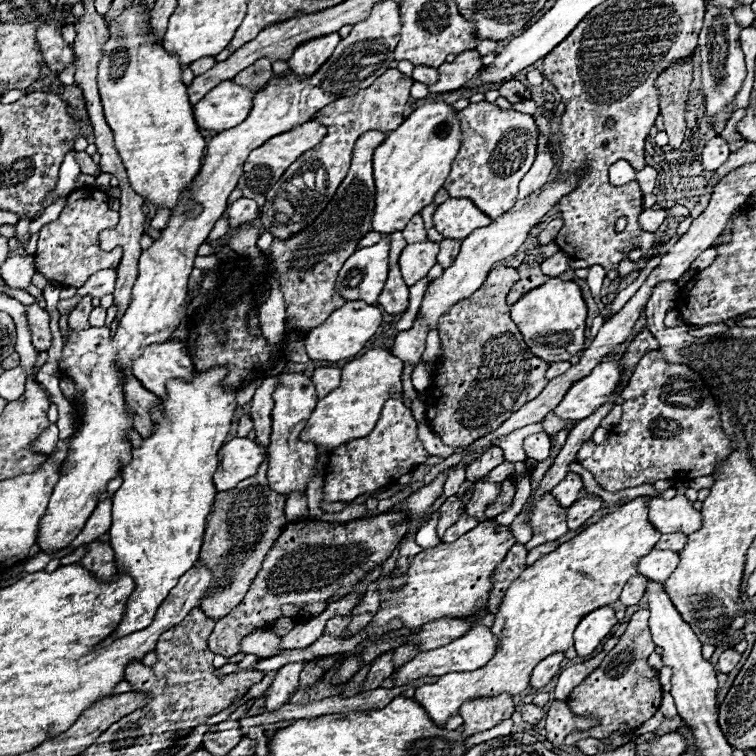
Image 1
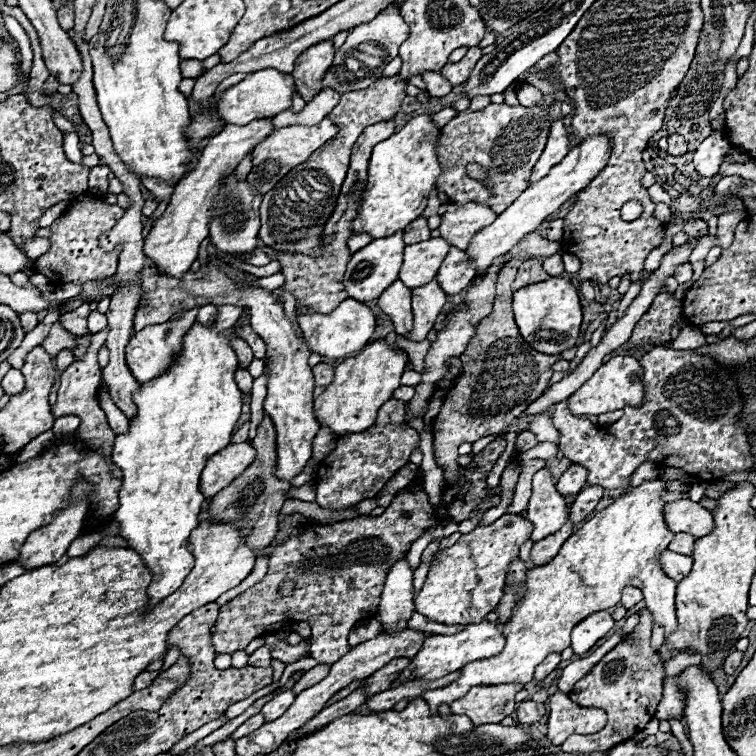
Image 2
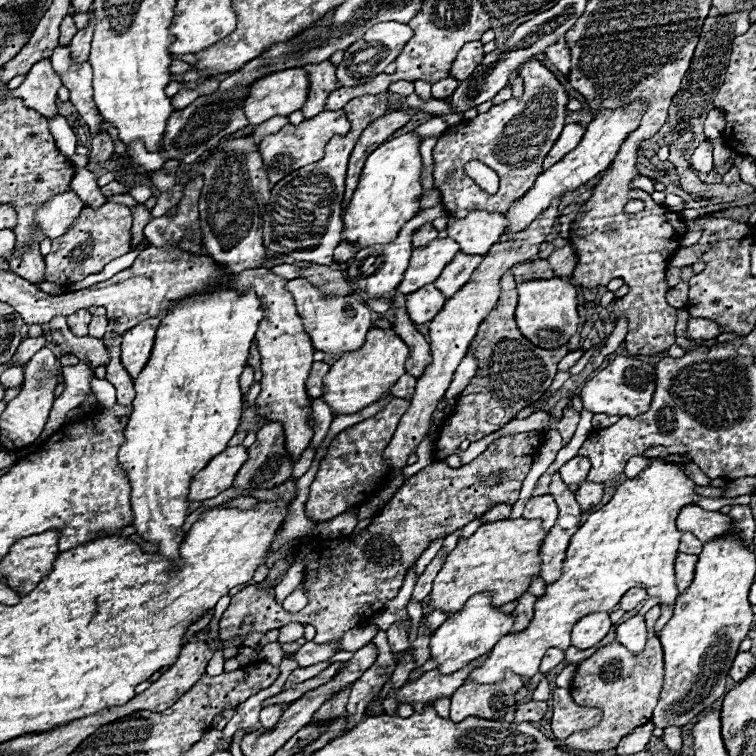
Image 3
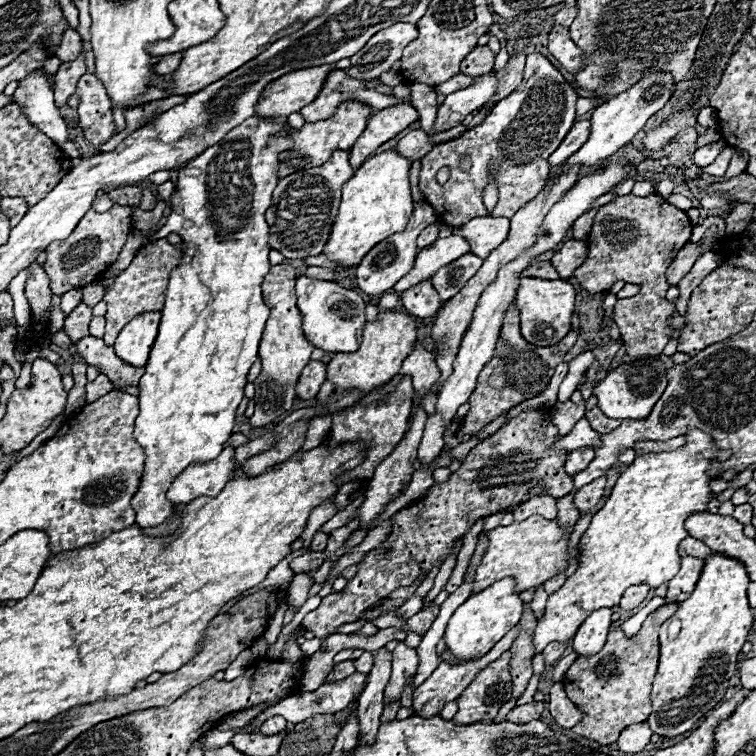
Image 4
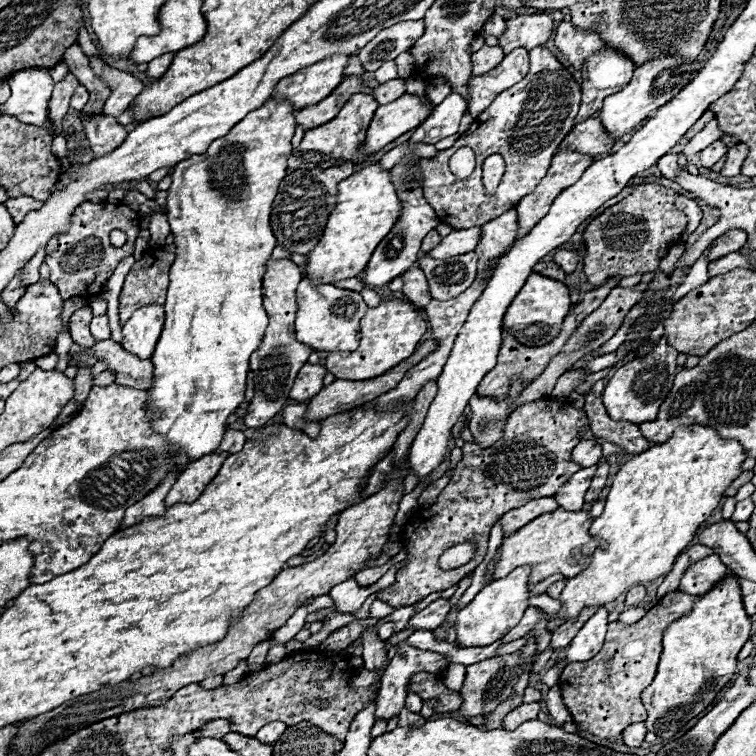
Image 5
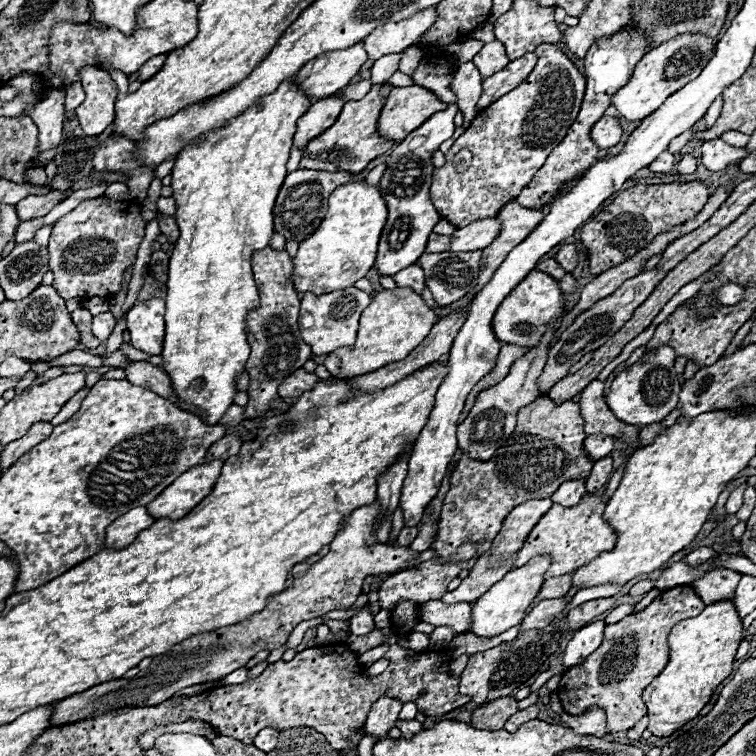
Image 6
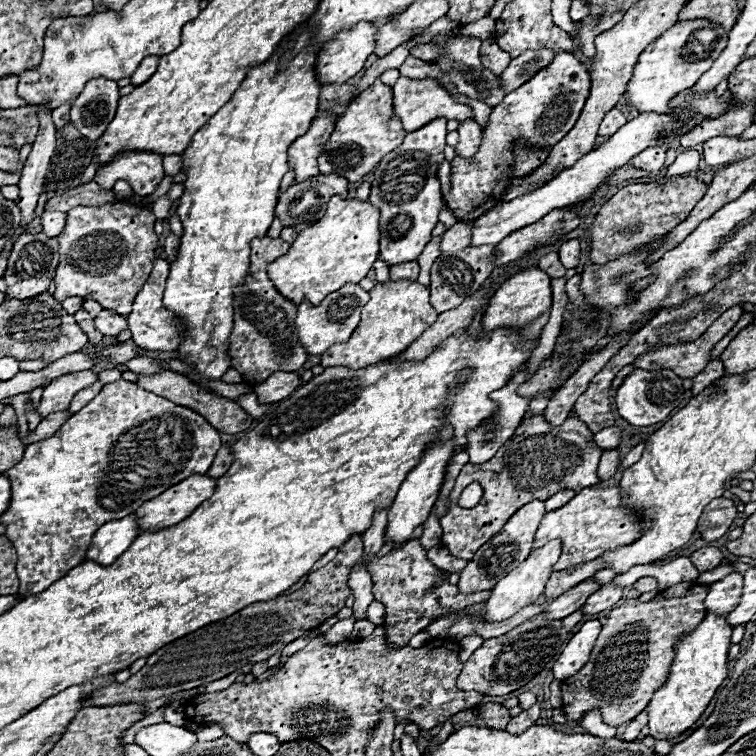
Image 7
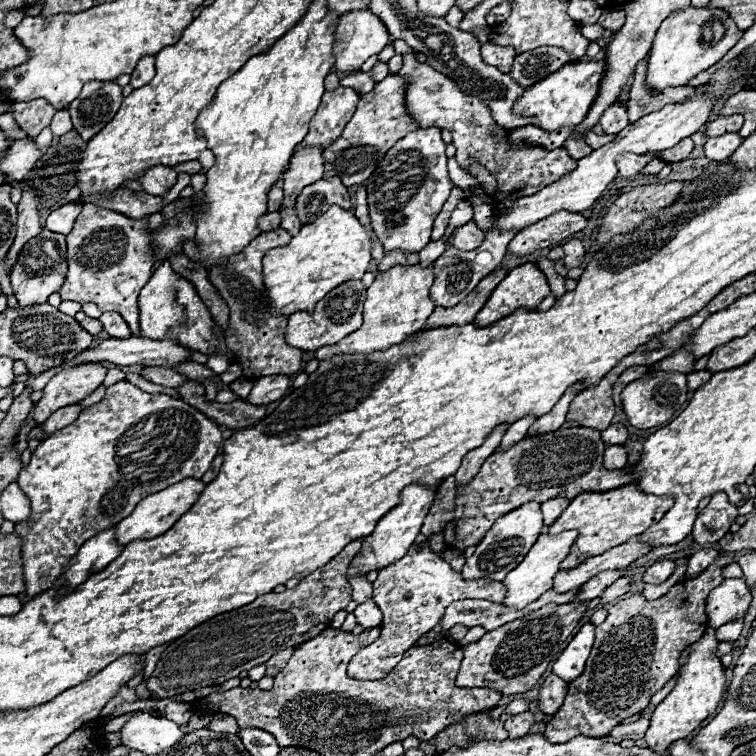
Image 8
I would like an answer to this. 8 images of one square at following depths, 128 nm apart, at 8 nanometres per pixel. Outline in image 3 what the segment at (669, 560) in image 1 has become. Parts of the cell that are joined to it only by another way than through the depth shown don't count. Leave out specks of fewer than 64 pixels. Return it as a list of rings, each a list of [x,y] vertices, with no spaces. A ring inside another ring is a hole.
[[[678,554],[674,560],[674,572],[676,572],[676,584],[678,590],[684,592],[690,586],[690,580],[694,576],[694,564],[696,564],[698,556],[690,556],[690,554]]]

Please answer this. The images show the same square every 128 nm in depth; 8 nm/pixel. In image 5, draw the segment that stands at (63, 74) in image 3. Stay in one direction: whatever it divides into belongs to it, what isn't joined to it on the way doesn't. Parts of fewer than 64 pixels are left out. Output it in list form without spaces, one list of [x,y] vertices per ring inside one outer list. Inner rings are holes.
[[[86,114],[82,116],[82,126],[96,156],[112,152],[128,136],[126,128],[118,124],[114,116],[108,114]]]

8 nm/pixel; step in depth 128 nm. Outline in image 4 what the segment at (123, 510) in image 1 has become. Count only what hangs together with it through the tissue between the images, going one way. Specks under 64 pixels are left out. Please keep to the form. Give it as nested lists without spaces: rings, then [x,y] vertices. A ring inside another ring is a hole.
[[[252,116],[228,136],[210,146],[206,152],[186,162],[178,174],[176,194],[172,196],[172,212],[168,222],[148,241],[166,238],[170,232],[180,234],[184,240],[184,258],[170,274],[166,302],[162,308],[160,330],[152,346],[146,372],[140,378],[140,414],[136,418],[134,440],[146,454],[142,482],[132,496],[132,508],[136,510],[136,524],[140,528],[154,528],[164,524],[174,514],[174,502],[166,498],[170,484],[196,462],[214,460],[224,442],[230,438],[238,404],[244,396],[246,376],[254,360],[258,358],[258,344],[268,320],[268,308],[262,302],[260,284],[270,270],[268,262],[268,224],[264,212],[270,206],[272,190],[278,184],[274,178],[278,150],[290,148],[290,140],[274,138],[286,124],[274,122],[274,118]]]

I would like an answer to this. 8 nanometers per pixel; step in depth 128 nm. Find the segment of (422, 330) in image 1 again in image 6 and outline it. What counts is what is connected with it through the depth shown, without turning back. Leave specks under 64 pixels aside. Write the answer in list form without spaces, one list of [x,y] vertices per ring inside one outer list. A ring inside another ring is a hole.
[[[412,264],[410,268],[404,268],[402,272],[394,274],[394,280],[396,280],[398,288],[412,288],[416,294],[422,294],[422,290],[426,286],[424,272],[416,264]]]

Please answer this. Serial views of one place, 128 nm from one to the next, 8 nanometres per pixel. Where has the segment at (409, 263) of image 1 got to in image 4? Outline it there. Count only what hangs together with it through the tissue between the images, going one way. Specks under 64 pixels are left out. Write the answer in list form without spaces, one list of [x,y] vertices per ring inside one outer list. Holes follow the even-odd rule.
[[[448,236],[448,238],[438,238],[434,244],[422,248],[416,256],[414,268],[402,278],[398,280],[398,284],[394,284],[394,290],[398,294],[402,294],[404,290],[430,280],[442,266],[450,264],[452,260],[458,260],[458,256],[468,254],[468,242],[462,236]]]

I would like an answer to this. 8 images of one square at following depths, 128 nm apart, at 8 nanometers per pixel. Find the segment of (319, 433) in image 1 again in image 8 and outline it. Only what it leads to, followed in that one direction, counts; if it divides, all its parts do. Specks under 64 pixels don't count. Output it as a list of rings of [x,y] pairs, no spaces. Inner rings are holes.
[[[394,266],[388,272],[378,272],[374,284],[368,288],[364,302],[364,322],[362,326],[346,336],[342,342],[334,346],[324,346],[316,352],[318,360],[328,360],[336,354],[370,354],[376,350],[386,350],[394,344],[402,344],[418,330],[424,328],[430,312],[436,308],[430,300],[430,284],[434,282],[432,266]]]

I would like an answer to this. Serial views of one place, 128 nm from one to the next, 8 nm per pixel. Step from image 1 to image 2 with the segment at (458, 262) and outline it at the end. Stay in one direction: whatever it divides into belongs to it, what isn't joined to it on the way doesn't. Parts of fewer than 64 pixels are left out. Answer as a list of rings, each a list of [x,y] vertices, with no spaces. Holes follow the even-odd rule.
[[[592,136],[590,140],[584,140],[582,144],[574,146],[566,154],[566,158],[560,164],[556,164],[550,170],[550,174],[546,174],[546,178],[542,178],[538,184],[526,188],[526,192],[522,192],[522,196],[514,204],[510,204],[502,214],[498,214],[498,218],[490,226],[478,230],[466,248],[468,262],[476,266],[476,274],[484,272],[496,258],[508,254],[524,236],[534,232],[568,198],[578,194],[580,190],[584,190],[590,184],[590,180],[594,180],[594,176],[606,166],[606,160],[610,156],[608,152],[610,152],[608,136]]]

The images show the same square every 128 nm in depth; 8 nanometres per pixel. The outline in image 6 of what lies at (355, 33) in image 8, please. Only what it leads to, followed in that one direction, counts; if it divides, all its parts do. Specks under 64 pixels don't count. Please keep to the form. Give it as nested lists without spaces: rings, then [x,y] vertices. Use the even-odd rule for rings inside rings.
[[[364,42],[346,50],[324,52],[300,68],[294,76],[294,84],[312,100],[332,96],[350,84],[366,60]]]

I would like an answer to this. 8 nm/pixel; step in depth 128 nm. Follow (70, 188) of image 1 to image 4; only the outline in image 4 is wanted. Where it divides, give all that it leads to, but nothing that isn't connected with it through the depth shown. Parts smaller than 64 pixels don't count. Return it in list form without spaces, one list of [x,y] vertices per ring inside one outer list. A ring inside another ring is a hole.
[[[30,72],[24,80],[20,80],[18,90],[14,92],[14,102],[22,104],[26,116],[34,126],[50,136],[58,146],[64,146],[68,140],[68,128],[60,110],[54,106],[52,88],[48,86],[46,78]]]

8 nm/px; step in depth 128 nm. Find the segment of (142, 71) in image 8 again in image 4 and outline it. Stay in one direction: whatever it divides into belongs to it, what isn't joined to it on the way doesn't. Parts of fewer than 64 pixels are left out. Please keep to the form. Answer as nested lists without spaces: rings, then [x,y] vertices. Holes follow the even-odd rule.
[[[174,54],[174,56],[164,56],[164,58],[158,62],[156,72],[158,72],[158,74],[172,74],[172,72],[178,68],[180,60],[182,60],[182,56],[180,56],[180,54]]]

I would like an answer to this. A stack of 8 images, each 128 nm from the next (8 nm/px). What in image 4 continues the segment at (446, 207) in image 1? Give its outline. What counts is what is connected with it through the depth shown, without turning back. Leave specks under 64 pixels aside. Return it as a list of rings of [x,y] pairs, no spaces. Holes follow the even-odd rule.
[[[476,216],[468,224],[452,228],[452,234],[458,234],[468,240],[470,252],[478,258],[486,258],[502,240],[506,240],[510,230],[510,218],[494,216]]]

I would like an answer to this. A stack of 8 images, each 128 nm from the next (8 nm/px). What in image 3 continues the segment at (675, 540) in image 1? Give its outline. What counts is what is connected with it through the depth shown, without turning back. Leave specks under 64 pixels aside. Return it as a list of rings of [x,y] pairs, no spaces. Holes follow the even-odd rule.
[[[684,532],[684,534],[682,534],[682,540],[680,540],[680,546],[678,546],[678,552],[698,554],[698,552],[702,552],[702,542],[700,542],[694,534]]]

